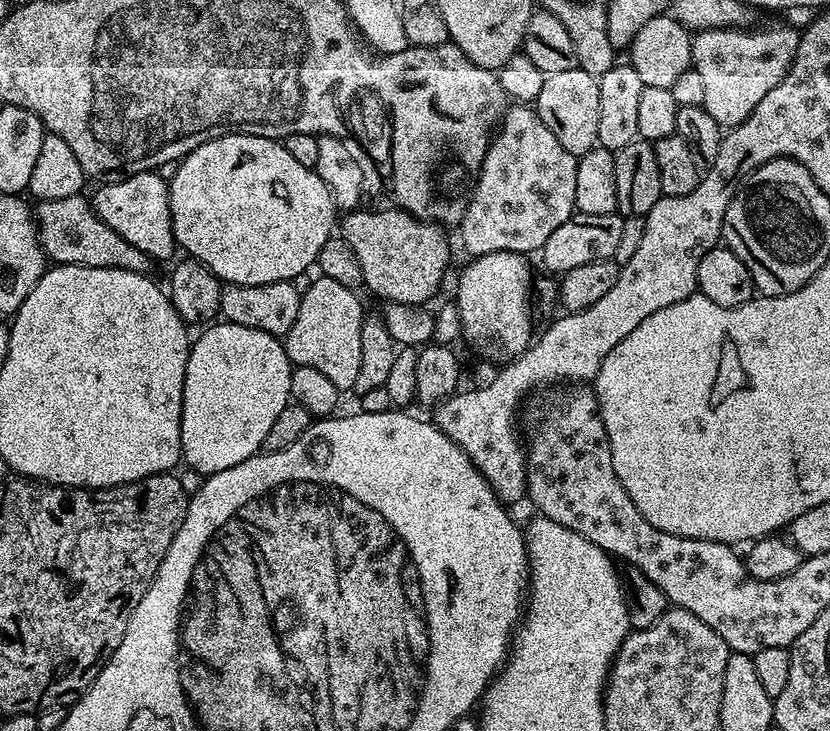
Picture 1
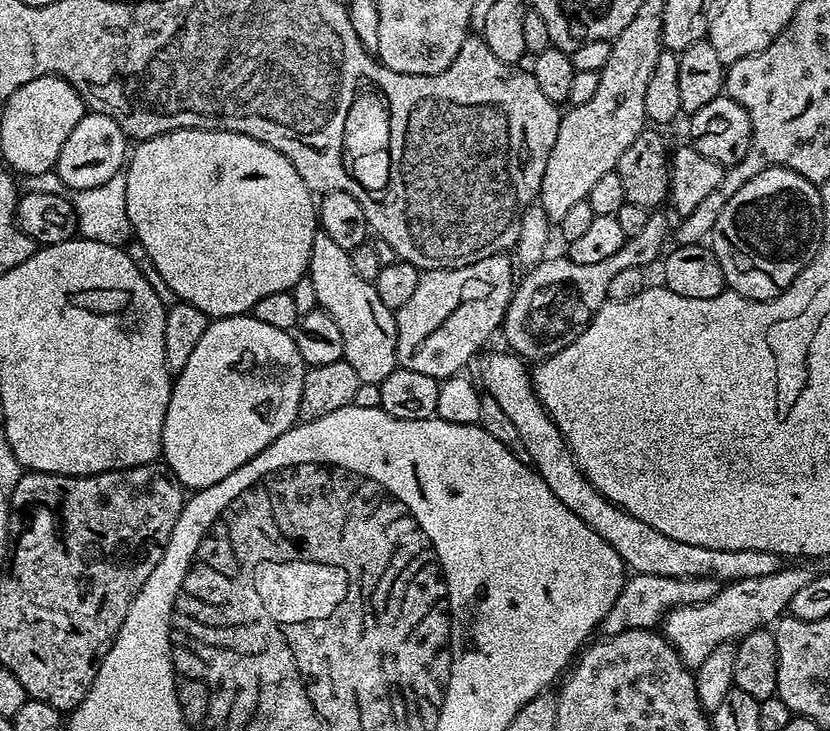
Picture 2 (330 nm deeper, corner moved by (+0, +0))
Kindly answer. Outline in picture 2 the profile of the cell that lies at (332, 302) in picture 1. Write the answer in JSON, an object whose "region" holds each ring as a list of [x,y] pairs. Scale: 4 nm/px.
{"region":[[[321,230],[317,231],[314,238],[306,276],[314,284],[319,307],[323,308],[326,314],[330,314],[330,318],[334,318],[334,323],[338,326],[339,333],[342,334],[343,359],[350,362],[350,366],[354,366],[354,371],[358,374],[362,384],[380,385],[398,367],[396,362],[396,318],[393,309],[388,308],[386,302],[382,302],[382,298],[378,298],[378,290],[373,281],[363,280],[358,278],[358,274],[354,274],[351,251],[338,246]]]}

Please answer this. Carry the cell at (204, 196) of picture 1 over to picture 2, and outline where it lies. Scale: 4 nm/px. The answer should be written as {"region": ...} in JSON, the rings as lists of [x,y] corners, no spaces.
{"region":[[[183,128],[166,134],[158,134],[149,140],[139,141],[131,149],[126,160],[126,214],[132,223],[135,243],[144,247],[150,263],[156,267],[164,284],[176,295],[177,301],[198,306],[210,318],[221,316],[242,316],[251,313],[252,307],[266,294],[287,292],[306,276],[314,238],[318,231],[318,204],[313,193],[309,192],[306,182],[294,170],[294,166],[278,150],[237,132],[211,132],[197,128]]]}

